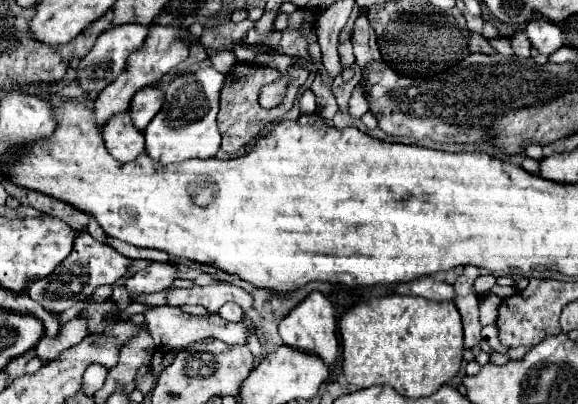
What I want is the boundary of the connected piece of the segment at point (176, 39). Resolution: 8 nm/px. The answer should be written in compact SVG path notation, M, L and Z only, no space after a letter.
M154 26L150 28L148 32L148 38L142 46L142 50L138 50L136 54L130 56L128 64L126 64L126 70L122 72L122 76L118 76L118 80L114 80L114 84L106 86L98 98L94 100L94 116L96 116L96 124L98 124L98 130L102 132L106 120L110 120L110 116L116 116L116 114L126 114L130 110L130 102L134 98L134 94L146 86L154 86L156 82L160 82L162 76L166 76L174 66L178 66L180 62L184 62L188 58L188 52L186 52L186 44L182 42L180 30L176 26Z

